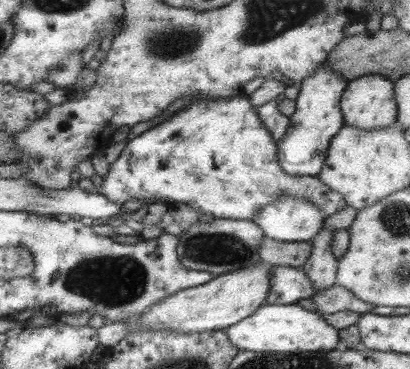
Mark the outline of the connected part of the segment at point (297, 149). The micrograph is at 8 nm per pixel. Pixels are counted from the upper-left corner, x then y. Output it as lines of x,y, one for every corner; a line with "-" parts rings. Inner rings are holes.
328,63
319,64
313,75
303,79
301,91
296,99
296,110
289,116
290,127
276,143
277,161
281,169
289,175
317,176
325,165
329,142
344,127
340,100
348,80
332,71

